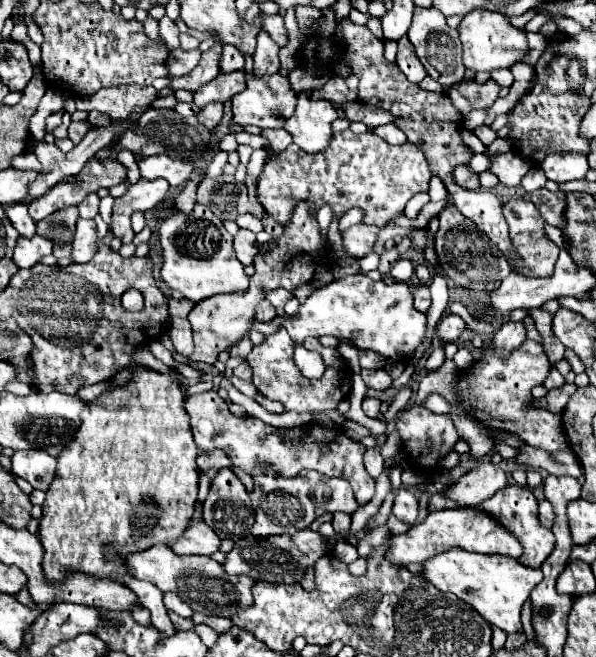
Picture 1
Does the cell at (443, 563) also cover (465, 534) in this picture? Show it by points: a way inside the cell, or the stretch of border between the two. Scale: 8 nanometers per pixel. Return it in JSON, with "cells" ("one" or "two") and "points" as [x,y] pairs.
{"cells":"two","points":[[422,564],[430,561],[430,558],[446,553],[451,549],[462,549],[471,553],[485,555],[502,555],[519,560]]}

